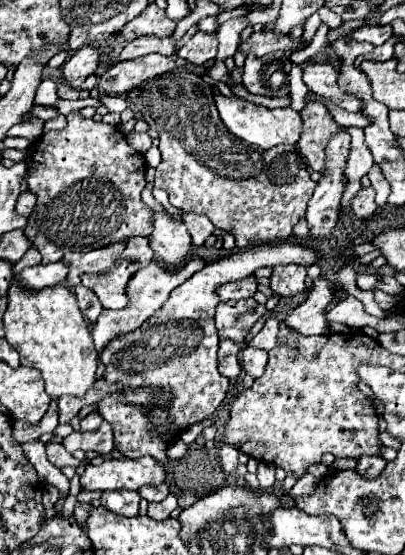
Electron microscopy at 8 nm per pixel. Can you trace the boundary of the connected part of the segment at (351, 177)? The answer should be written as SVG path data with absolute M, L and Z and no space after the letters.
M348 126L342 128L350 134L350 154L346 160L346 186L344 186L344 194L342 194L342 214L348 214L350 206L352 206L352 198L362 190L362 182L360 178L366 176L370 172L370 168L374 166L374 156L370 154L366 142L364 142L364 132L360 128Z

